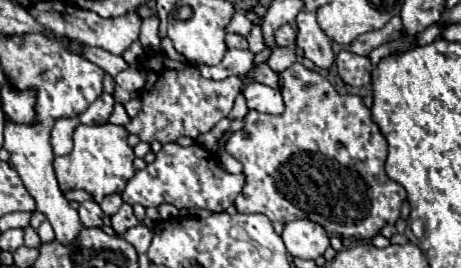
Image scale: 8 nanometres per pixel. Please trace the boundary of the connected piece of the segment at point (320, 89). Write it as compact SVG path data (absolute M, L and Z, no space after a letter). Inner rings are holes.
M293 64L281 72L281 94L285 100L285 112L281 116L249 110L243 130L235 132L225 144L225 150L243 164L243 174L247 176L247 182L235 200L237 210L265 214L277 234L283 232L287 222L307 218L321 224L329 236L369 242L385 224L389 224L393 210L395 220L399 218L401 202L407 196L405 188L385 174L387 142L373 122L371 110L359 96L337 94L329 80L307 70L303 64Z

